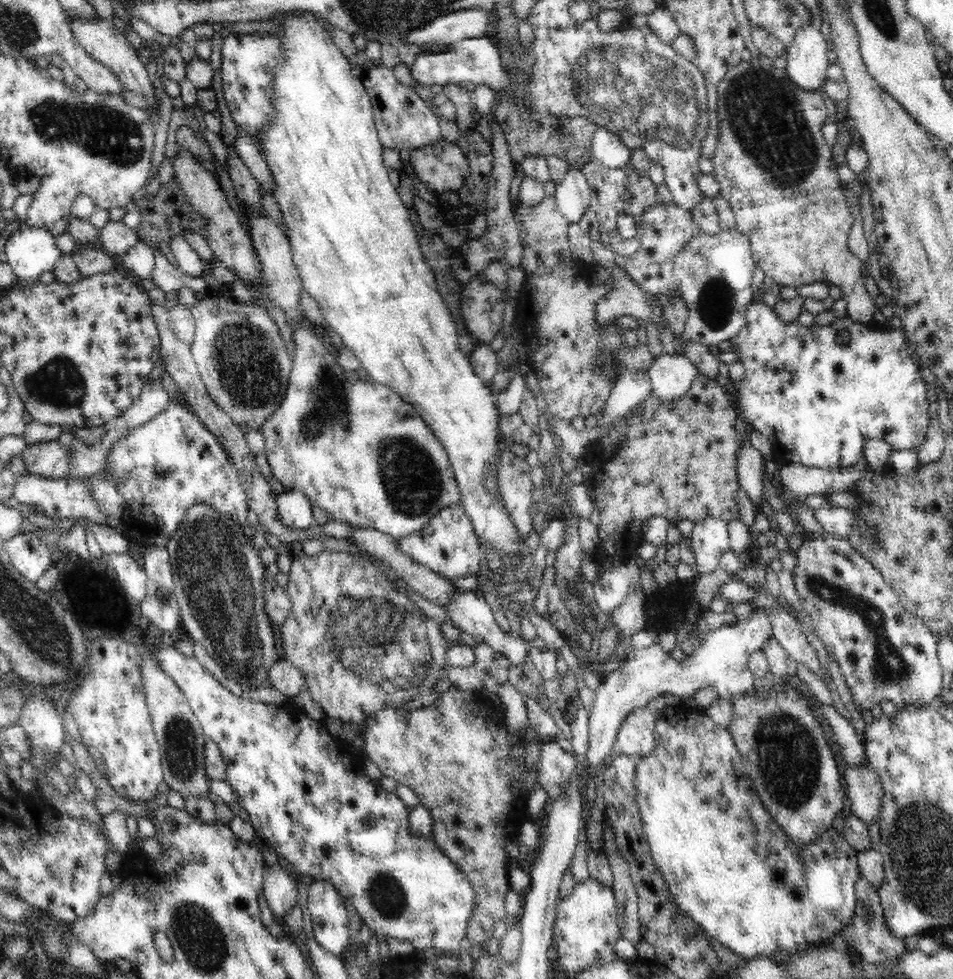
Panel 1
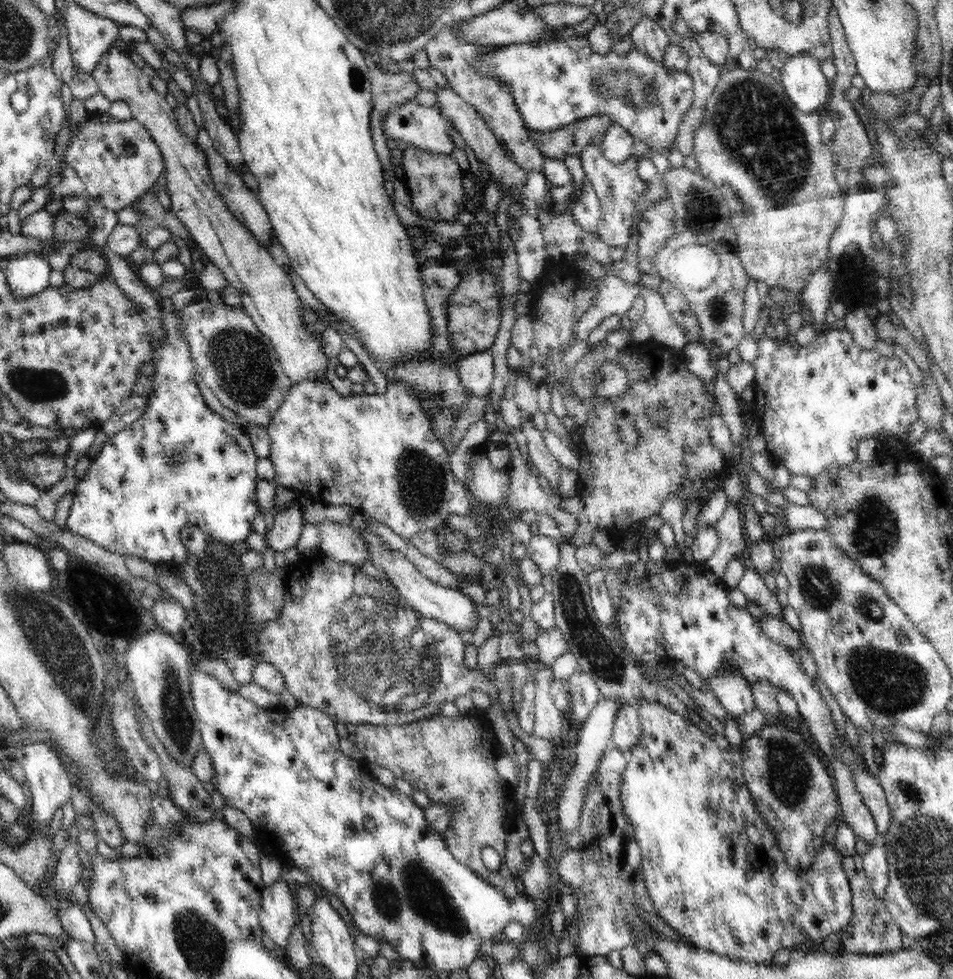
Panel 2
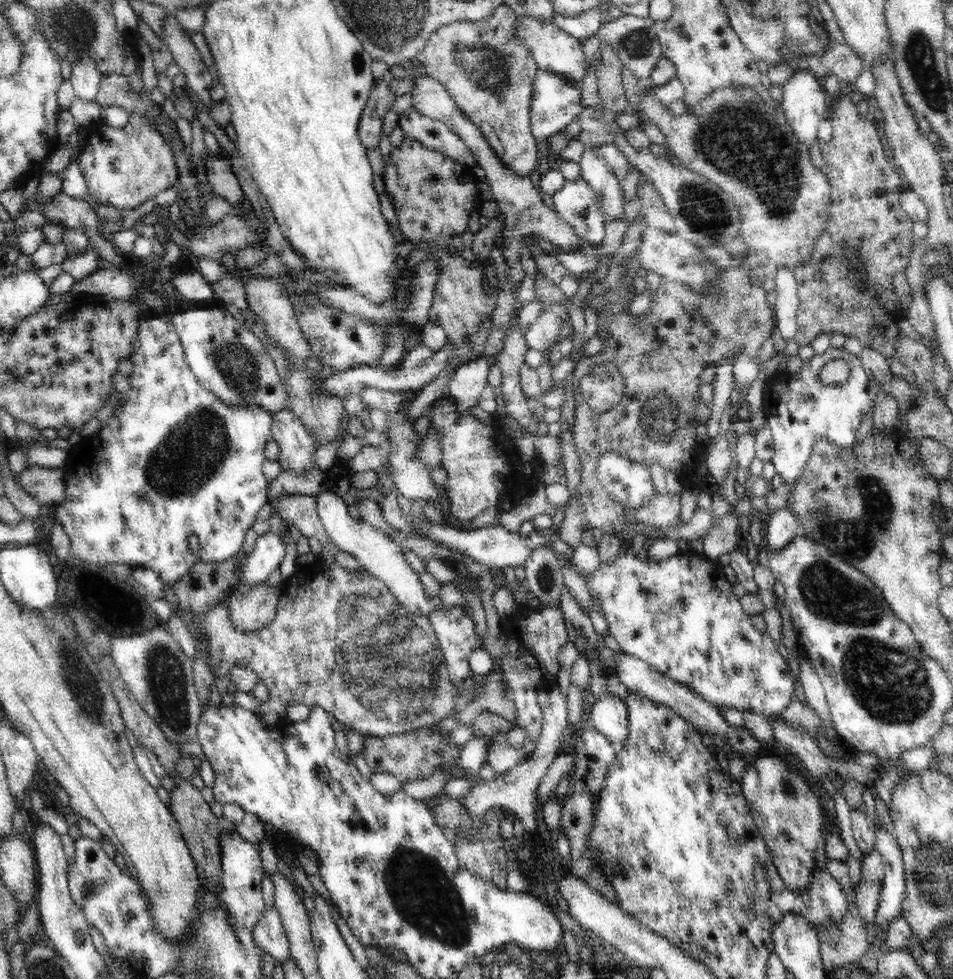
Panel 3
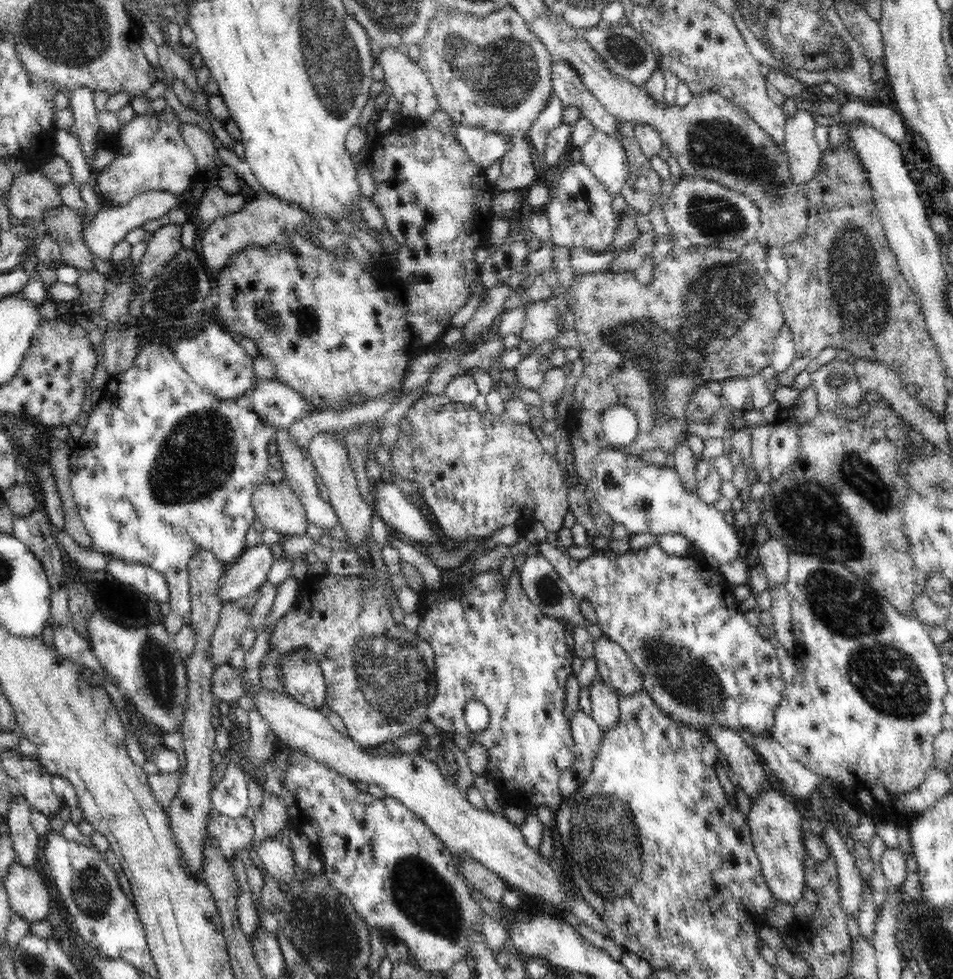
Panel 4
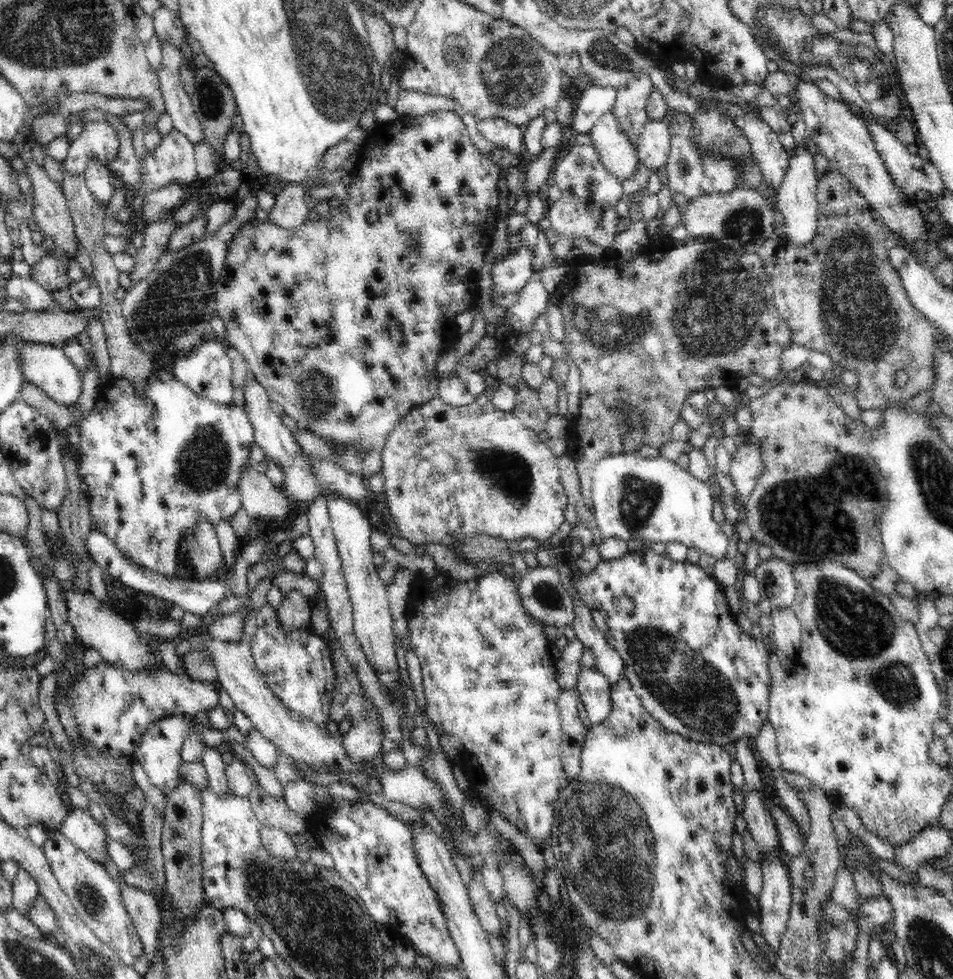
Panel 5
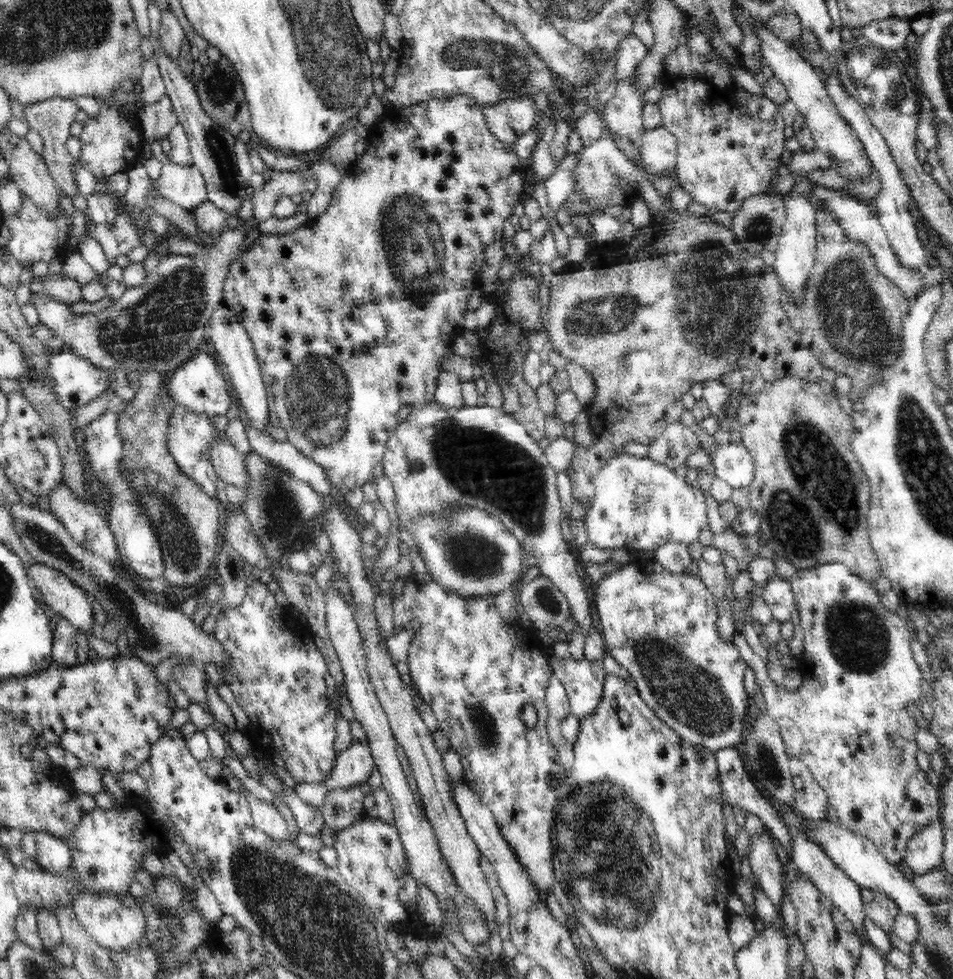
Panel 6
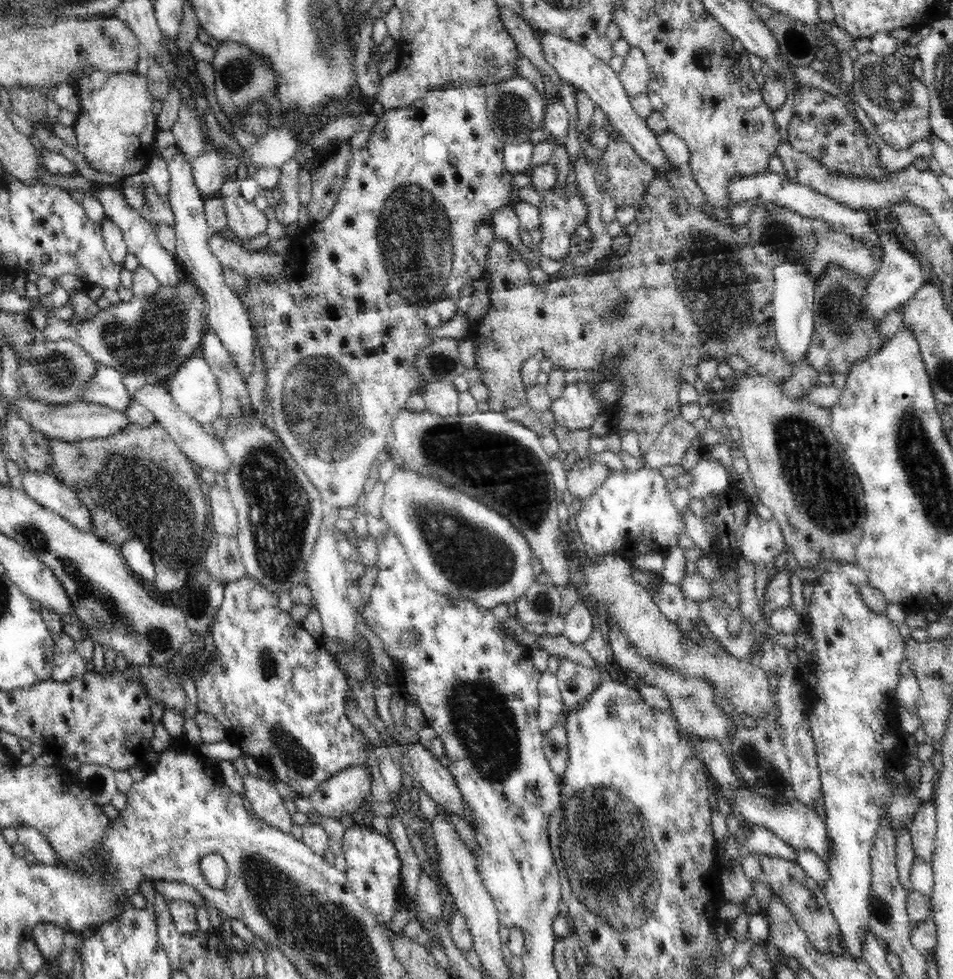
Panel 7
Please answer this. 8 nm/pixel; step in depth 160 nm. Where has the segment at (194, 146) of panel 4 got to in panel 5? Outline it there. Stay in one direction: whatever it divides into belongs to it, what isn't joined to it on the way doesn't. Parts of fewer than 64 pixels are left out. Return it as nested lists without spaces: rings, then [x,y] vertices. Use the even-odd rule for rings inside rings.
[[[162,41],[163,60],[158,70],[160,90],[165,104],[165,112],[173,120],[173,128],[180,131],[196,146],[204,138],[203,128],[194,112],[190,95],[180,82],[180,65],[185,62],[182,50],[172,46],[168,41]]]

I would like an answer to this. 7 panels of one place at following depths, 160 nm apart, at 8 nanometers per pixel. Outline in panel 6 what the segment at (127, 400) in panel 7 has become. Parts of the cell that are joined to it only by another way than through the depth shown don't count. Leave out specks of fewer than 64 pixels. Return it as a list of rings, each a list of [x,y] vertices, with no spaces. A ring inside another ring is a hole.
[[[63,349],[57,354],[49,353],[45,376],[49,378],[60,405],[71,412],[96,400],[110,388],[110,370],[96,368],[89,360]]]

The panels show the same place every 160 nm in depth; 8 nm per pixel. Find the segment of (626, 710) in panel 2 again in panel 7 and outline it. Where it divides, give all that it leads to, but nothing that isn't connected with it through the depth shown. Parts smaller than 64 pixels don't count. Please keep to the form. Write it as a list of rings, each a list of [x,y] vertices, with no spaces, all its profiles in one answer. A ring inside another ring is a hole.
[[[560,657],[558,671],[555,676],[564,704],[568,710],[576,710],[600,686],[602,675],[569,658]]]

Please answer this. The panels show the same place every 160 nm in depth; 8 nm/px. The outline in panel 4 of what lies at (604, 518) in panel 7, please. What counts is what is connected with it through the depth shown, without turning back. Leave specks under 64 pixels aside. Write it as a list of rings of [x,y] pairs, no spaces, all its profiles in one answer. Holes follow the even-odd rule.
[[[613,448],[601,451],[596,456],[593,471],[594,476],[588,484],[589,489],[593,491],[594,498],[600,503],[603,512],[608,514],[613,525],[626,528],[632,536],[648,533],[658,538],[664,534],[678,534],[688,540],[688,544],[703,550],[708,556],[714,556],[720,565],[732,564],[740,558],[739,530],[724,520],[724,508],[706,504],[699,498],[697,488],[686,490],[675,469],[656,466],[646,456],[634,457],[626,454],[625,450]]]

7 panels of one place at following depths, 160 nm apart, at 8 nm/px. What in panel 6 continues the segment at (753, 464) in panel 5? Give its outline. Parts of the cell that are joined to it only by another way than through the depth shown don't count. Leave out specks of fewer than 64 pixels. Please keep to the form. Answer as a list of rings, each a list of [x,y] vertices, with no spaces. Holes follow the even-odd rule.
[[[730,442],[728,446],[718,446],[708,452],[714,464],[715,478],[720,478],[731,488],[750,488],[755,475],[752,456],[745,446]]]

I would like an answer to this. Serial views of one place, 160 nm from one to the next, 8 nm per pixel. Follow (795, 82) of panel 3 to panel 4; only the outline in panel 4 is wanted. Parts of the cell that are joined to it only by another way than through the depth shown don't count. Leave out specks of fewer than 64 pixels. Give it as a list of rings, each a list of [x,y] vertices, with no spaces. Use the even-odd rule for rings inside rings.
[[[797,109],[785,124],[784,149],[788,155],[790,173],[797,186],[807,186],[820,168],[823,152],[816,143],[817,124],[812,112]]]

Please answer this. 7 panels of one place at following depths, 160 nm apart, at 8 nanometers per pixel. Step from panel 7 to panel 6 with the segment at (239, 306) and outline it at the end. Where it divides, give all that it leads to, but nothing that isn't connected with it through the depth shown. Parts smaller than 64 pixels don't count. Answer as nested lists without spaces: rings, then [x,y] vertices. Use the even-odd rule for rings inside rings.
[[[223,302],[214,310],[209,318],[208,330],[205,330],[206,337],[212,342],[215,351],[219,354],[224,369],[229,376],[230,384],[236,389],[238,399],[242,403],[242,409],[250,421],[250,426],[264,433],[269,428],[269,403],[267,400],[267,387],[264,385],[260,365],[257,361],[252,341],[236,315],[231,311],[228,305]]]

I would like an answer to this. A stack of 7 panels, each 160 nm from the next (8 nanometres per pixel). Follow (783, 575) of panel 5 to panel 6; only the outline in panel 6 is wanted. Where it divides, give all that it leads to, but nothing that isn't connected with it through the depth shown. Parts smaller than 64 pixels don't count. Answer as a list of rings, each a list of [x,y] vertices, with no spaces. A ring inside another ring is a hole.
[[[772,575],[765,585],[756,588],[757,596],[761,596],[762,600],[768,605],[772,612],[773,618],[779,623],[790,621],[792,611],[795,607],[795,596],[790,582],[782,579],[779,575]]]

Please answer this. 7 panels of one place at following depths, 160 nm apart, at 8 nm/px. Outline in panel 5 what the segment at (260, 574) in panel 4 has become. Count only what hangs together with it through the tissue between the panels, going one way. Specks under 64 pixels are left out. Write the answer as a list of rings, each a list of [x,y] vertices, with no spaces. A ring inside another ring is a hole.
[[[90,530],[86,540],[86,549],[88,549],[88,553],[90,553],[92,562],[98,564],[100,568],[110,574],[110,576],[118,578],[127,588],[134,588],[134,590],[138,590],[138,592],[152,594],[152,596],[161,598],[161,600],[173,602],[174,605],[179,606],[183,612],[188,614],[203,617],[204,614],[206,614],[212,606],[218,604],[222,598],[226,598],[228,594],[232,594],[232,590],[228,588],[230,574],[224,575],[217,580],[204,579],[201,581],[193,581],[178,578],[177,576],[167,577],[160,573],[154,573],[153,570],[145,569],[135,562],[128,560],[128,558],[122,554],[122,551],[118,550],[114,542],[98,530]]]

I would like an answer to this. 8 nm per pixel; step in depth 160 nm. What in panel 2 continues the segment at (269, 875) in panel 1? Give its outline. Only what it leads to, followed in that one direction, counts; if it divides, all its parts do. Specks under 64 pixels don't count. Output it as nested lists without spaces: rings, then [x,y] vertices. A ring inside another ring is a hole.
[[[279,879],[262,890],[259,922],[278,948],[286,949],[288,946],[292,928],[298,922],[294,912],[295,894],[286,882]]]

